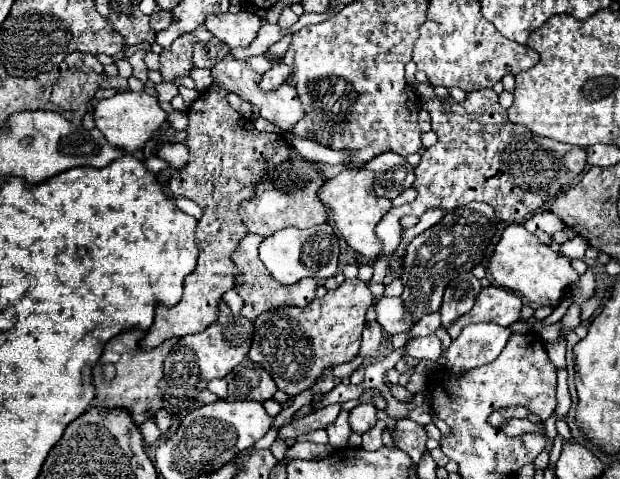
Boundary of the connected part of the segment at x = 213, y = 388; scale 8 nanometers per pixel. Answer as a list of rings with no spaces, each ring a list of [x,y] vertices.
[[[230,374],[222,378],[222,380],[212,380],[212,382],[208,384],[208,390],[210,390],[210,392],[214,392],[216,396],[224,398],[224,396],[226,396],[226,386],[228,386],[230,380],[231,380]]]

